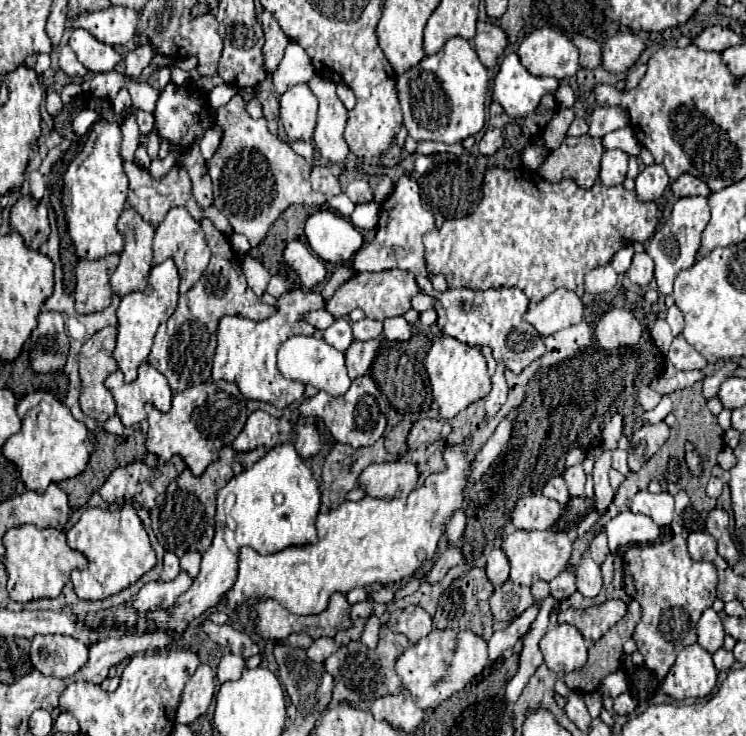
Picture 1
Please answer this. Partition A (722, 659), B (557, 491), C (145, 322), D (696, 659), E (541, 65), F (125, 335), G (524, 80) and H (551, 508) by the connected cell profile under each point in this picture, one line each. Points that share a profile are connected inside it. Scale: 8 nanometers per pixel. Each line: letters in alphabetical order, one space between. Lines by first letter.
A
B
C F
D
E
G
H

